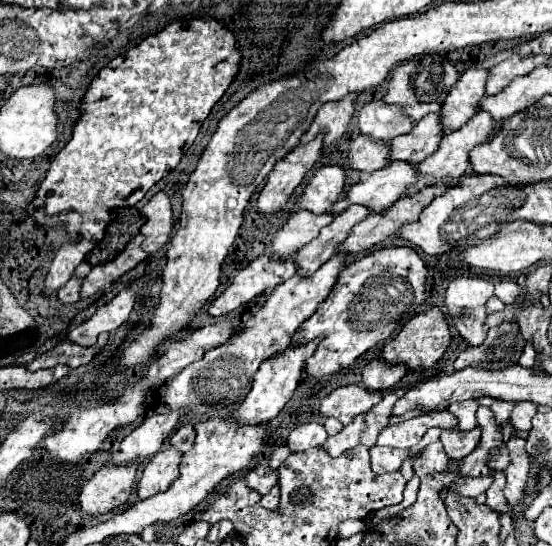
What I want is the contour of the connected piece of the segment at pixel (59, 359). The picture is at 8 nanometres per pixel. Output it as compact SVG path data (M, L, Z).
M103 333L93 347L81 347L81 345L71 343L71 341L63 341L63 343L59 343L57 347L53 347L51 351L43 353L41 357L37 357L37 359L35 359L33 363L29 363L27 367L29 367L31 371L55 367L55 365L59 365L59 363L69 365L69 367L81 367L81 365L87 365L87 363L101 351L101 347L103 347L105 343L107 343L107 333Z

